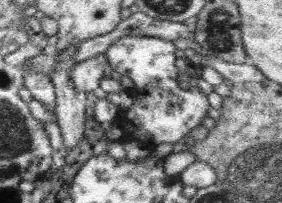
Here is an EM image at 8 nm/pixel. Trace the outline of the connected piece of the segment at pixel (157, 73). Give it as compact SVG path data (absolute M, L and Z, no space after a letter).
M129 35L111 43L105 50L107 62L114 71L124 77L130 77L134 83L134 91L142 95L142 101L134 101L132 107L124 110L126 117L120 117L124 139L135 139L136 135L144 135L154 147L162 143L176 144L193 129L202 124L207 116L208 99L197 87L188 91L181 89L177 82L179 69L176 68L176 46L171 41L159 37Z

